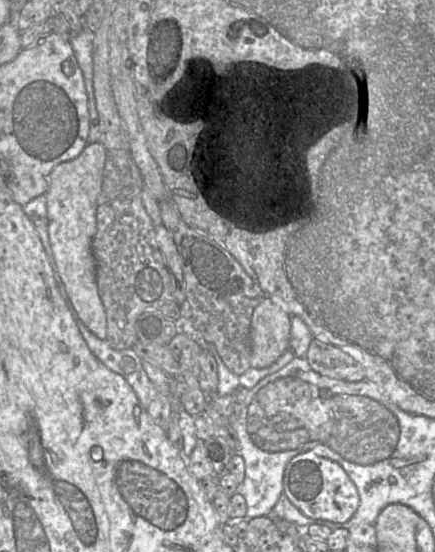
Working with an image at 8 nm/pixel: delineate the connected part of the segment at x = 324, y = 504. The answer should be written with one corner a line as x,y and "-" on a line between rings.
314,452
296,455
288,462
283,475
283,493
305,516
334,523
348,521
360,503
357,487
345,470

